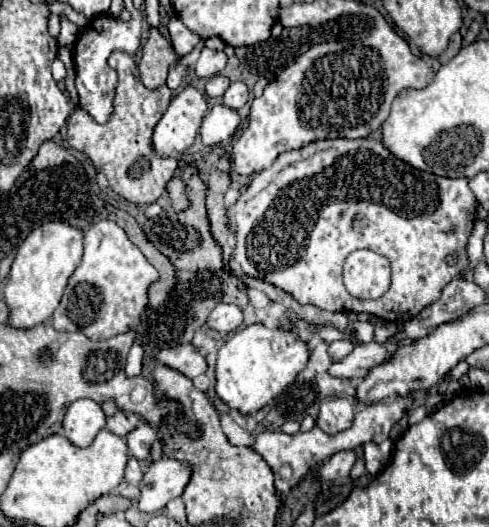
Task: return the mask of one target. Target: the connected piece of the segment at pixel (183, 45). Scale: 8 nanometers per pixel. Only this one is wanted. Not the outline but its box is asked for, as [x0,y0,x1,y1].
[169,17,201,57]

